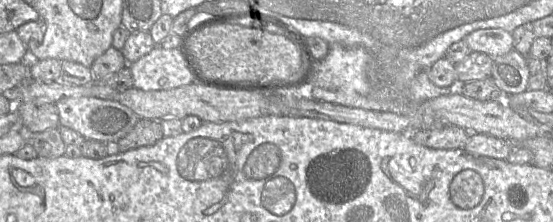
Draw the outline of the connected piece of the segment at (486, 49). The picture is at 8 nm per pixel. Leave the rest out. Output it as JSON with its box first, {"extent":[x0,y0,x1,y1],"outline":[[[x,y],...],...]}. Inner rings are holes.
{"extent":[462,28,514,59],"outline":[[[500,28],[479,29],[462,40],[466,40],[473,52],[485,53],[493,59],[514,49],[512,34]]]}

